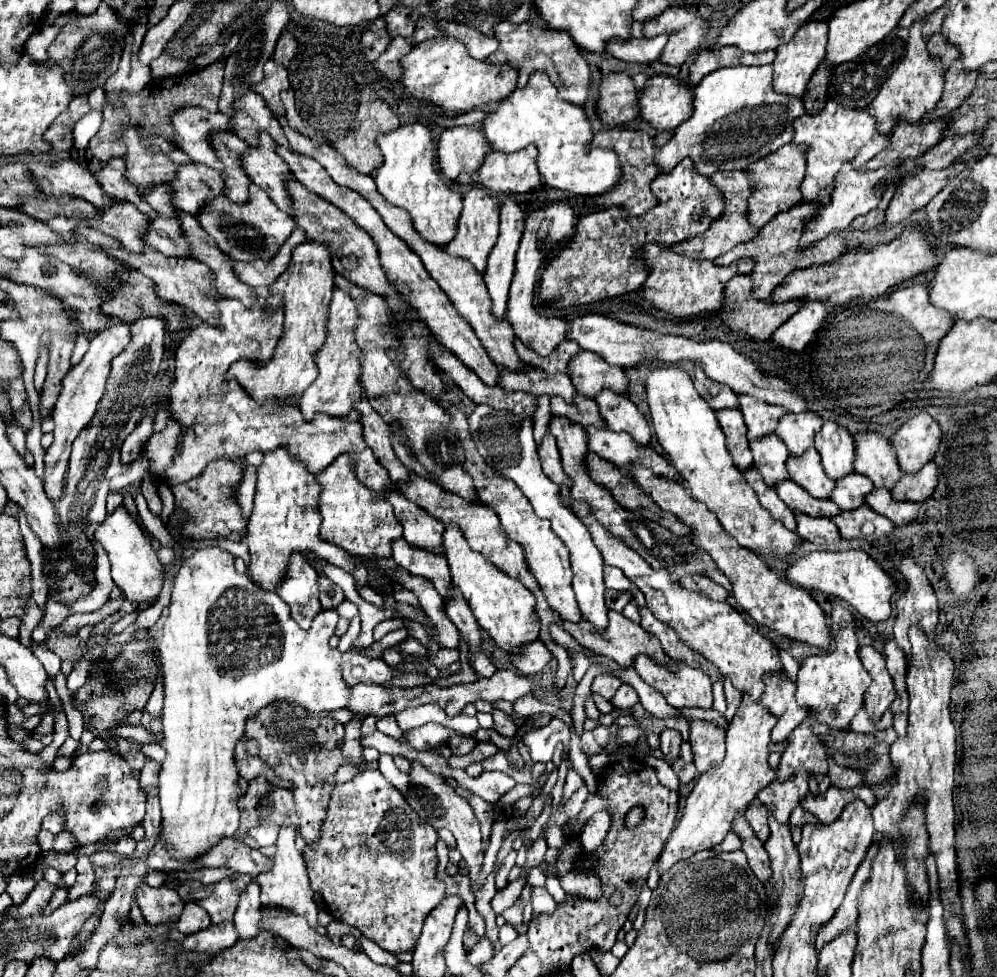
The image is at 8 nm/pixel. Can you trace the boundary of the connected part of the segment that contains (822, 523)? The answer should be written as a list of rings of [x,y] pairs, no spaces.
[[[795,512],[795,518],[797,518],[797,534],[813,544],[833,546],[841,538],[837,532],[837,526],[829,518],[823,518],[823,516],[813,518],[803,512]]]

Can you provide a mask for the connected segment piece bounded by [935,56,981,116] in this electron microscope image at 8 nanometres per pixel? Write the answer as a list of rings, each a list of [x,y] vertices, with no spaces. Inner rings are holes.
[[[961,56],[955,58],[951,68],[945,74],[945,88],[943,88],[941,100],[937,102],[935,116],[947,116],[957,106],[961,106],[963,100],[969,98],[969,94],[973,92],[979,76],[981,76],[979,70],[965,70]]]

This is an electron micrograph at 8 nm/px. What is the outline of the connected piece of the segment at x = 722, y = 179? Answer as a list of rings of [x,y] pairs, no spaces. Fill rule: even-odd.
[[[747,170],[715,172],[711,176],[711,180],[713,180],[713,184],[719,184],[719,188],[723,190],[725,212],[721,214],[719,220],[715,220],[715,224],[705,234],[683,240],[673,248],[673,250],[679,250],[679,252],[685,252],[685,254],[691,254],[693,258],[701,258],[701,260],[715,260],[717,256],[729,252],[733,246],[747,242],[747,240],[757,236],[757,228],[753,228],[747,220],[747,202],[749,202],[749,196],[753,194],[753,188],[751,188],[751,182],[749,182],[749,172]]]

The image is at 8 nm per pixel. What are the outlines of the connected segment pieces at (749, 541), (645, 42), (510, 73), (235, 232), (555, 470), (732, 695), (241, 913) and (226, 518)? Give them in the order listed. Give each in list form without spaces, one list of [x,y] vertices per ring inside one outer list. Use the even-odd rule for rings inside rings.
[[[679,364],[651,366],[647,372],[647,404],[651,410],[653,428],[661,448],[669,454],[671,464],[681,474],[681,484],[687,494],[705,504],[721,522],[721,526],[743,546],[761,550],[763,554],[785,556],[793,552],[799,536],[777,522],[757,500],[757,494],[733,464],[725,446],[725,434],[715,418],[715,412],[693,388],[693,380]]]
[[[665,34],[655,38],[627,38],[609,42],[609,54],[625,62],[655,62],[667,44]]]
[[[441,20],[441,28],[451,36],[443,34],[417,44],[415,52],[409,52],[409,56],[405,56],[405,60],[401,62],[401,66],[405,68],[403,86],[411,96],[461,114],[481,106],[493,106],[505,100],[517,88],[519,72],[513,64],[489,64],[485,60],[499,46],[499,40],[495,36],[485,36],[473,26],[457,24],[455,20]]]
[[[249,184],[249,200],[245,204],[231,202],[227,196],[215,196],[203,204],[195,218],[229,258],[241,262],[253,262],[257,258],[271,260],[293,230],[293,220],[289,220],[289,214],[281,212],[255,184]]]
[[[547,432],[539,444],[539,458],[541,458],[541,464],[543,464],[543,472],[547,474],[547,478],[555,484],[563,484],[563,486],[569,486],[569,478],[565,476],[563,468],[561,468],[561,456],[559,456],[559,450],[557,450],[557,444],[553,440],[553,434]]]
[[[723,678],[723,680],[725,680],[723,684],[725,684],[725,696],[727,696],[727,712],[725,712],[725,718],[731,720],[731,716],[737,710],[737,706],[741,704],[741,692],[737,688],[733,688],[733,684],[731,684],[729,678]]]
[[[251,880],[247,884],[247,888],[241,892],[237,912],[233,916],[239,938],[249,938],[249,936],[255,936],[257,932],[261,932],[259,930],[259,916],[261,916],[259,910],[261,910],[259,884],[257,884],[257,880]]]
[[[213,460],[207,468],[193,480],[185,484],[171,486],[175,496],[175,508],[179,512],[179,532],[191,538],[229,538],[243,540],[247,536],[247,520],[241,514],[241,506],[237,502],[237,488],[243,480],[243,468],[235,460]]]

